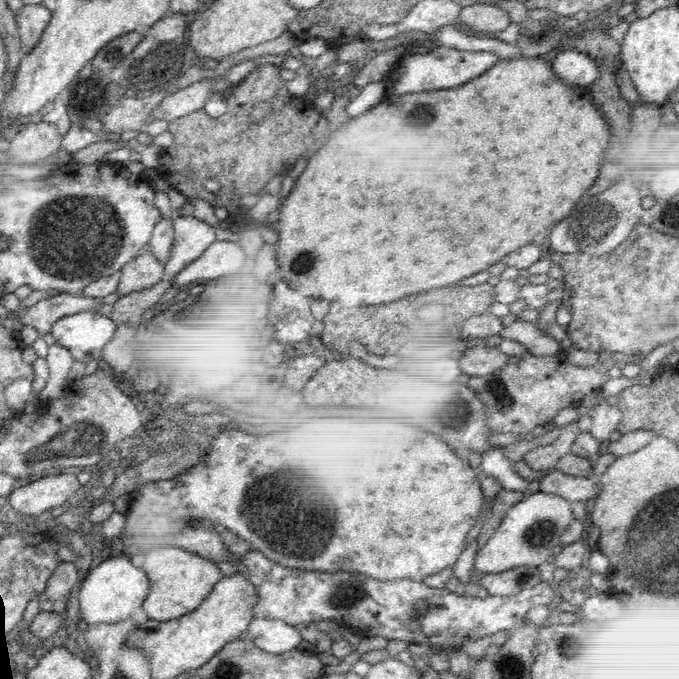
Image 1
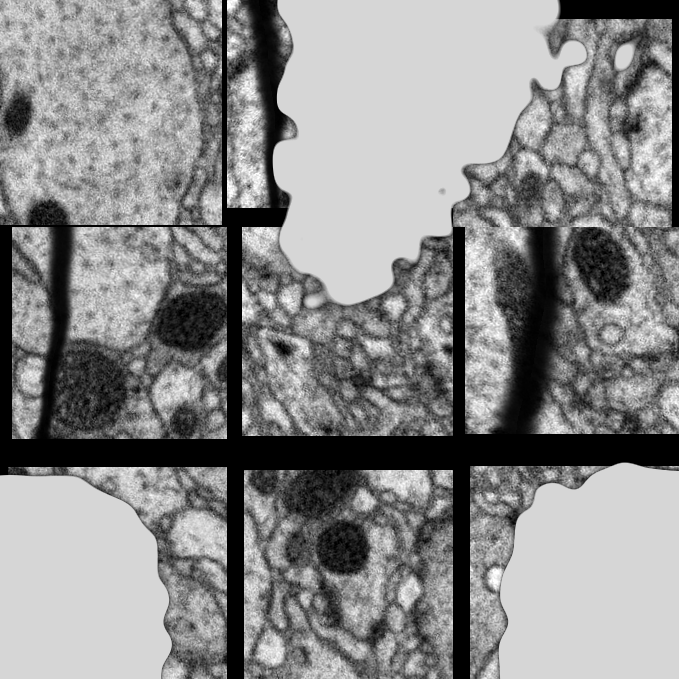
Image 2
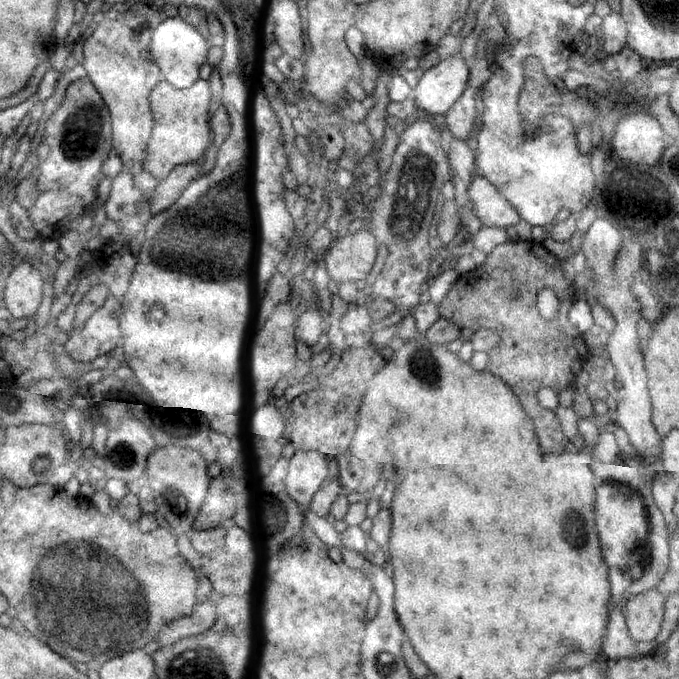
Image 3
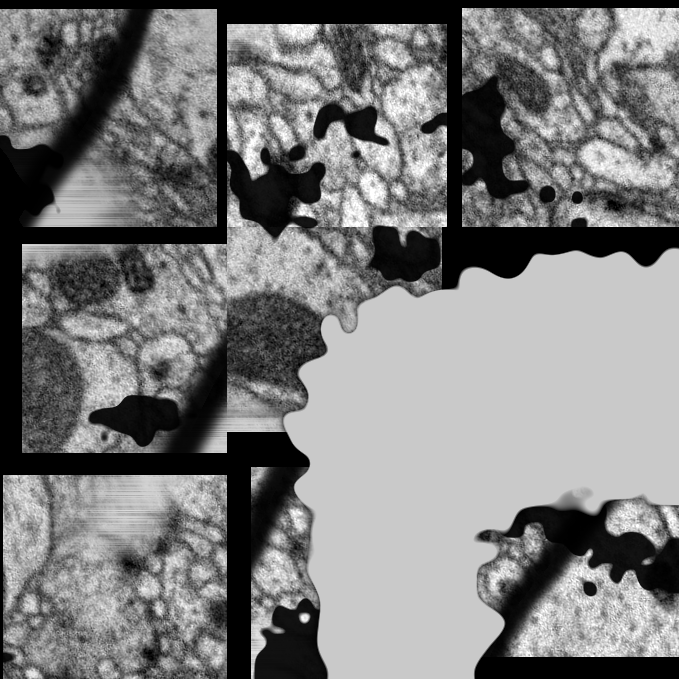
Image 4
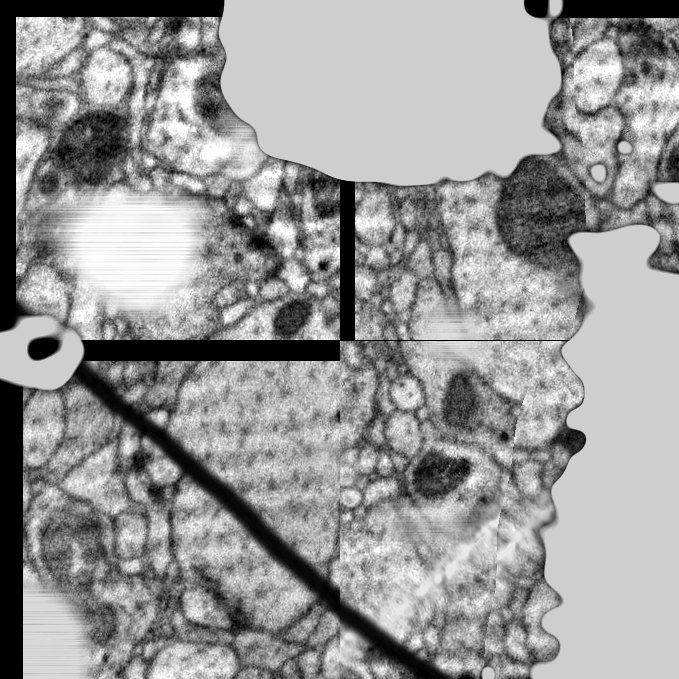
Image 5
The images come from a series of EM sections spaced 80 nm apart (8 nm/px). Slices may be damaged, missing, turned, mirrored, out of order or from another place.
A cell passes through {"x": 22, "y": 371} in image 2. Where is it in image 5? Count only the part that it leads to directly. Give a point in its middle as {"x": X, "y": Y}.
{"x": 405, "y": 394}

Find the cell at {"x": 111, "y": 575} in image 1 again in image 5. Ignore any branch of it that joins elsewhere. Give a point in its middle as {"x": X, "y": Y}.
{"x": 592, "y": 77}

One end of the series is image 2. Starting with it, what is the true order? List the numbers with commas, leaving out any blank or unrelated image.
2, 4, 3, 5, 1

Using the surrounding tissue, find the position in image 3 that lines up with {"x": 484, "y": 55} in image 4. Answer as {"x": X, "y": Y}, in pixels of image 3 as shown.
{"x": 397, "y": 224}

